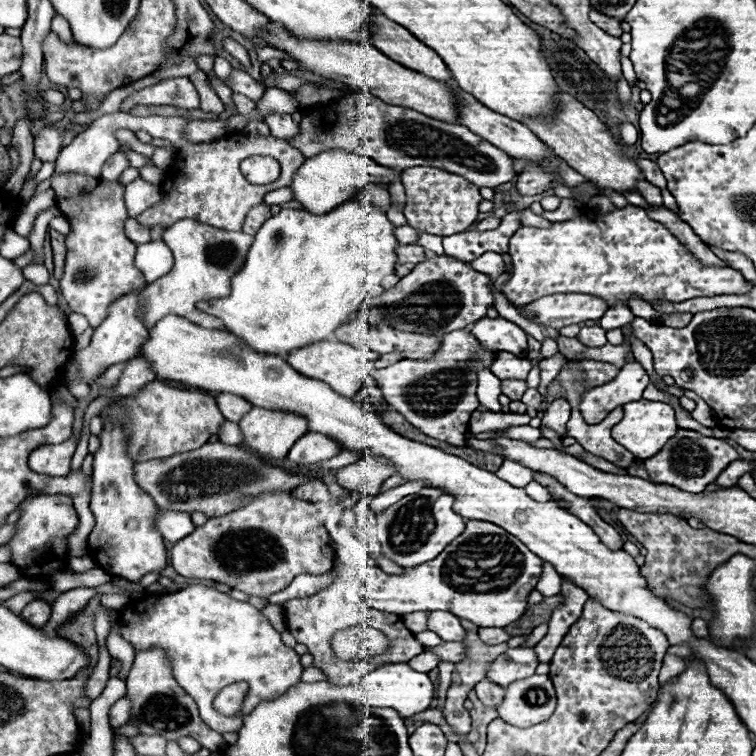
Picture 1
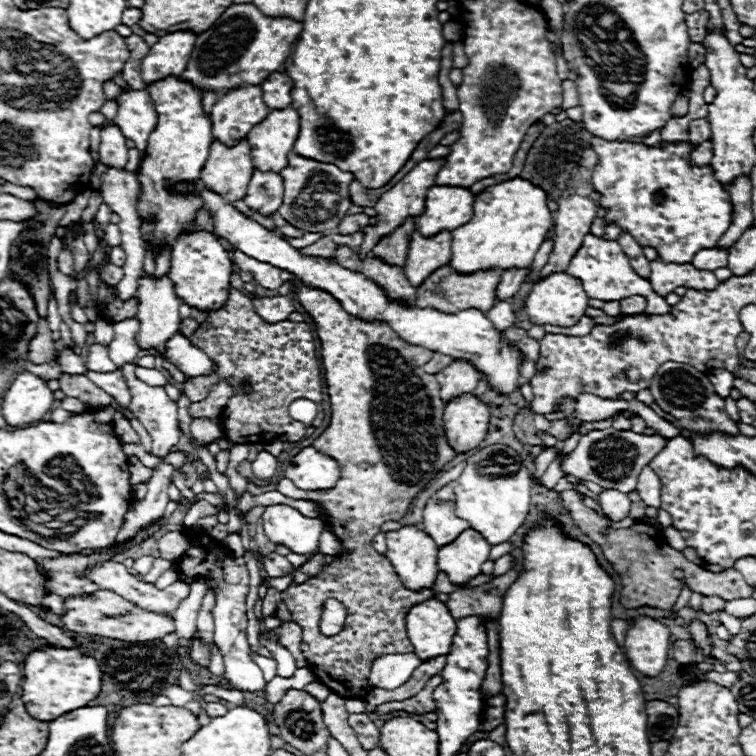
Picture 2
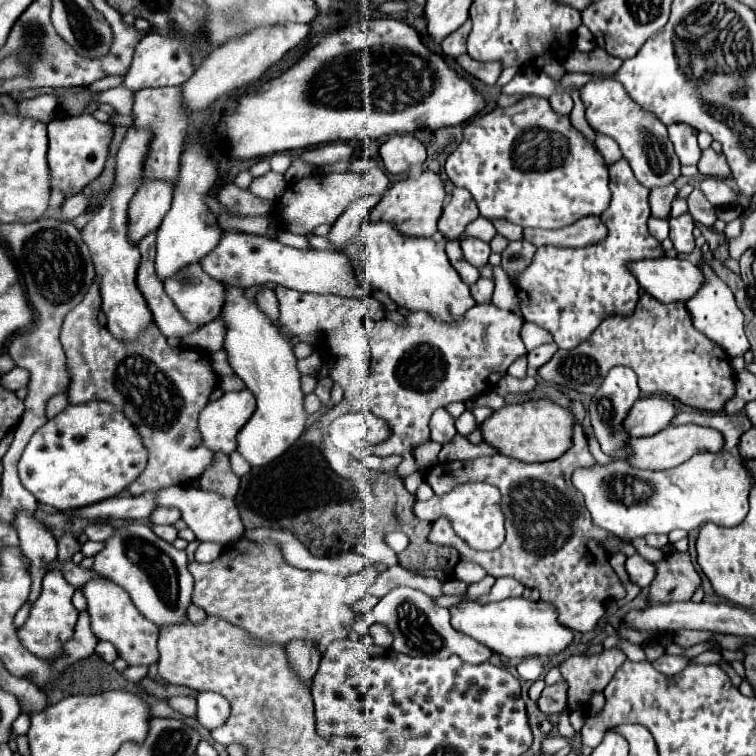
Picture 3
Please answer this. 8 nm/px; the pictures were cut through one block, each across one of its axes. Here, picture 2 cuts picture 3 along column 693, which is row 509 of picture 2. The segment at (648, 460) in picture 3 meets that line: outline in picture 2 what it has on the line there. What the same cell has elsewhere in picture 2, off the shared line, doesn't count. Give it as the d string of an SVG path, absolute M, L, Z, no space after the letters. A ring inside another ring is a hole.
M450 484L442 486L426 504L424 508L424 522L422 528L434 538L438 546L444 546L458 538L458 534L470 528L470 522L456 516L456 496Z

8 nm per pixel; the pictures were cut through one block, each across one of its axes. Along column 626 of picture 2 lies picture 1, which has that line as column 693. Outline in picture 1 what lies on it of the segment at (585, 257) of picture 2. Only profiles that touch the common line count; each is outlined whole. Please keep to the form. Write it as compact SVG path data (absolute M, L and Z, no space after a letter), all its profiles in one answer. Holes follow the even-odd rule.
M638 206L610 214L584 210L572 220L552 223L552 228L520 226L510 238L510 256L512 272L502 290L514 306L558 292L594 294L614 306L618 300L628 302L630 294L638 294L646 302L656 298L684 302L698 296L746 294L752 288L734 268L700 266L668 228L652 222Z

